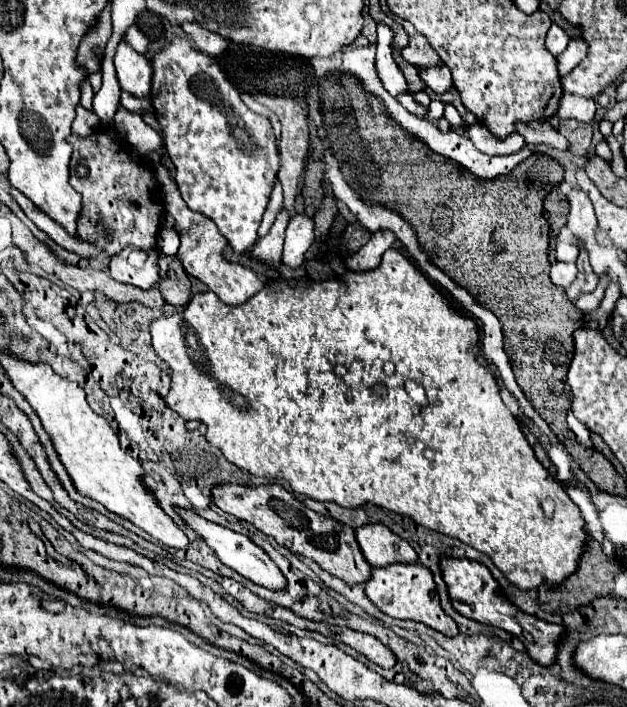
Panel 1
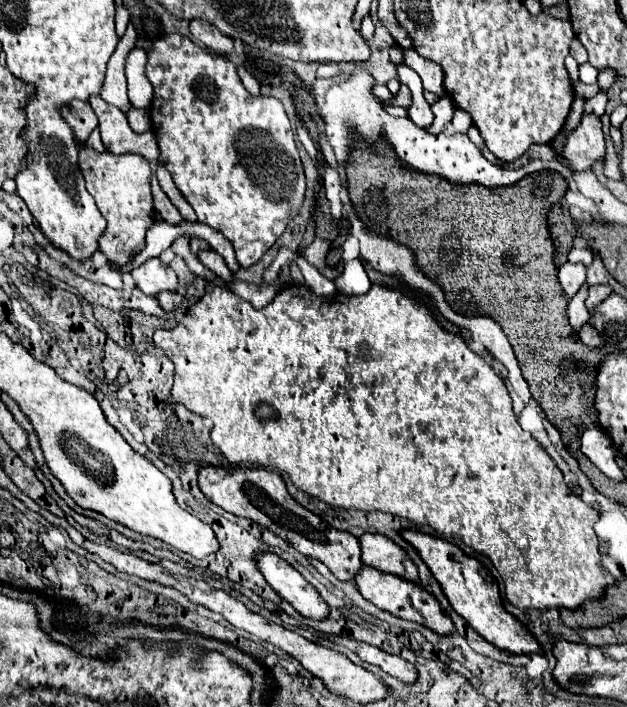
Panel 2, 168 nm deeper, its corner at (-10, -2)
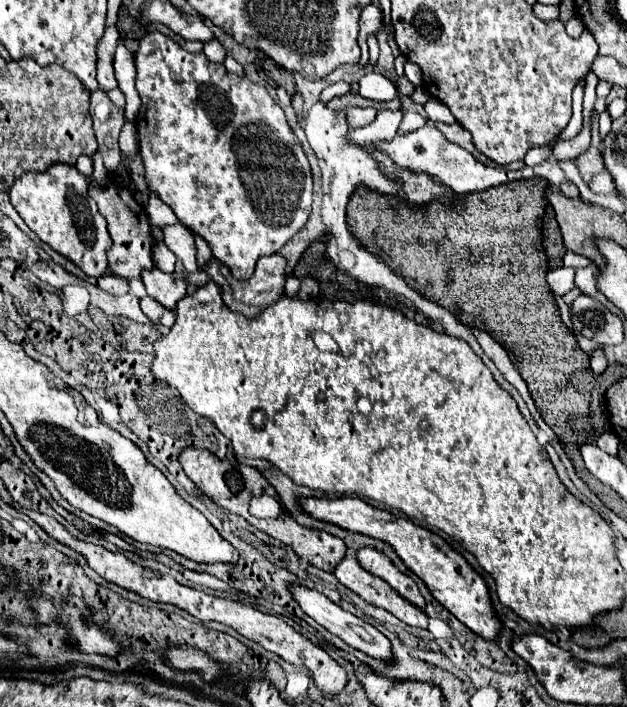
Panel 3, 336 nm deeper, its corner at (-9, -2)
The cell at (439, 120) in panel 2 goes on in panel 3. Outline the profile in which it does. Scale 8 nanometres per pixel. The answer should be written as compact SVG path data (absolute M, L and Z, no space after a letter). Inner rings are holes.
M405 112L403 114L403 120L401 120L401 124L399 124L399 128L397 128L397 134L399 136L403 136L403 134L409 134L409 132L415 132L415 130L419 130L421 126L425 126L425 118L421 118L417 112Z

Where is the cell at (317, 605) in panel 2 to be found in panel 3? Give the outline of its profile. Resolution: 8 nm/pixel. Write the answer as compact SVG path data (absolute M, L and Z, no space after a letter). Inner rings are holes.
M295 586L293 590L293 596L297 600L297 604L303 608L305 614L309 614L317 624L321 624L325 630L329 630L331 634L339 636L343 642L347 642L349 646L361 650L363 654L371 656L371 658L377 658L377 660L385 660L385 662L391 662L393 660L393 650L391 650L391 642L371 624L363 622L361 618L357 618L355 614L351 612L345 612L341 606L337 606L335 602L331 602L327 596L323 596L321 592L315 592L315 590L307 590L303 586Z

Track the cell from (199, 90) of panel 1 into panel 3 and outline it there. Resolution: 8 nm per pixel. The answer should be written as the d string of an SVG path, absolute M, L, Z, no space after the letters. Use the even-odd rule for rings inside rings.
M151 30L139 42L139 50L135 52L135 68L137 68L135 88L137 88L137 92L141 96L141 108L139 108L139 114L135 118L135 122L137 122L137 140L139 140L139 156L143 158L143 168L145 168L145 182L149 186L149 190L155 192L175 212L175 216L179 218L179 222L183 226L187 226L191 232L201 236L211 246L211 254L215 256L215 260L223 260L223 264L227 264L227 268L231 270L231 274L237 276L237 280L247 280L245 276L253 274L257 260L261 256L269 256L269 254L279 252L285 246L285 242L289 238L293 238L305 226L305 222L309 218L311 194L313 194L313 178L311 178L309 160L307 160L307 156L305 156L297 136L289 128L287 118L285 118L281 106L269 96L269 92L263 86L251 82L247 76L237 76L237 74L227 72L223 64L209 62L201 52L199 54L191 54L191 52L183 50L177 42L173 42L171 38L167 38L165 34L161 34L157 30ZM263 132L271 134L269 142L265 142L267 138L261 138ZM237 146L245 148L245 150L243 152L235 152ZM267 148L271 152L265 152Z

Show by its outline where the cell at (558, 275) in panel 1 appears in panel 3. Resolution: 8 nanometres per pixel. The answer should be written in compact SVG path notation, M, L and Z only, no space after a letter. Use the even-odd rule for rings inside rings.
M565 266L547 272L547 284L559 296L563 296L565 292L569 292L575 286L573 278L575 278L575 270L573 268L565 268Z

